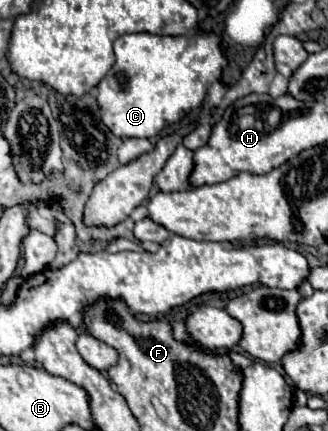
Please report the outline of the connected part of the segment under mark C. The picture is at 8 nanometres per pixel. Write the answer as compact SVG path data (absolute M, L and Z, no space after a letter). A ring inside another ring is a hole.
M130 33L122 35L114 41L116 63L106 73L106 77L98 83L98 105L104 125L118 137L152 137L160 135L170 125L178 123L186 113L196 109L208 87L222 75L226 67L226 55L222 49L222 39L216 33L196 33L196 37L168 37L168 35L152 35L152 33Z

